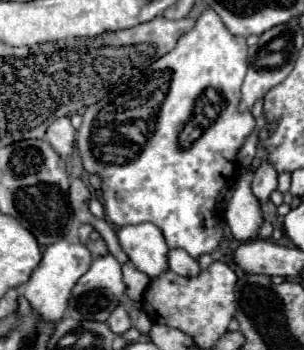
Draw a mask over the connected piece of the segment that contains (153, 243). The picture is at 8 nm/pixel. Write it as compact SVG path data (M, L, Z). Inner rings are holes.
M137 224L117 230L123 252L129 256L133 266L149 278L161 276L169 270L167 244L161 230L155 224Z

